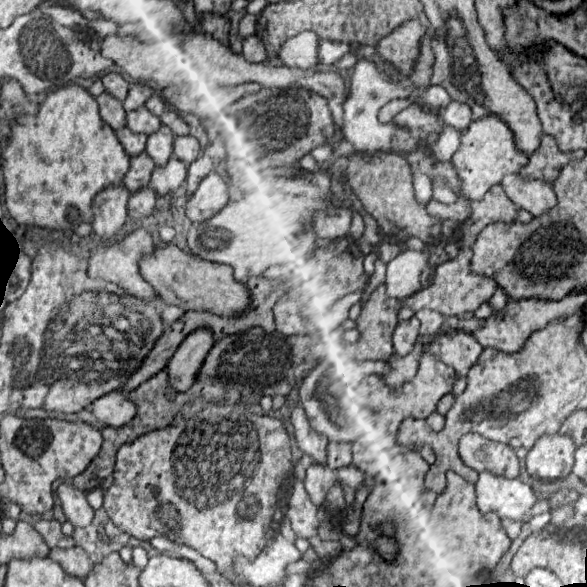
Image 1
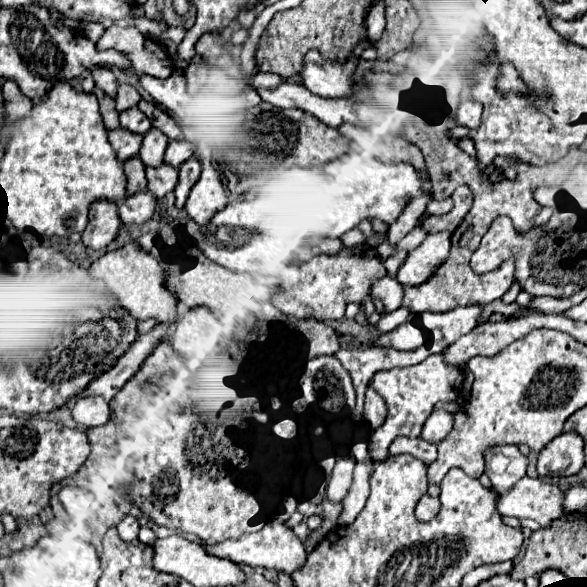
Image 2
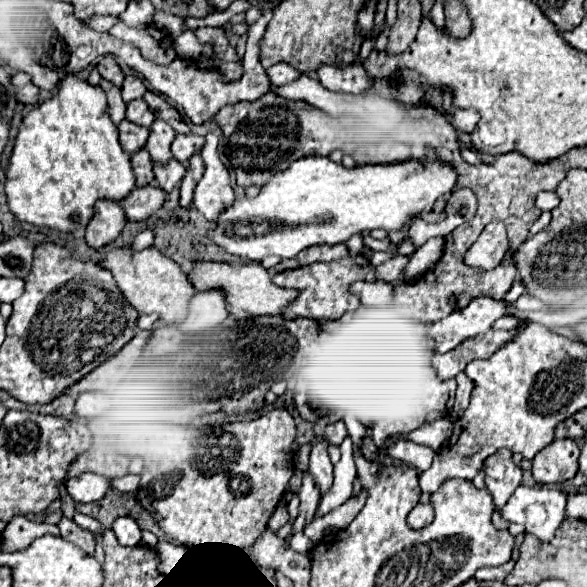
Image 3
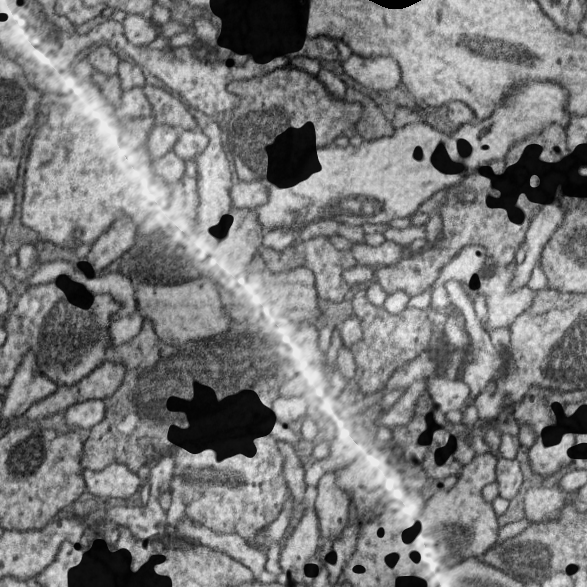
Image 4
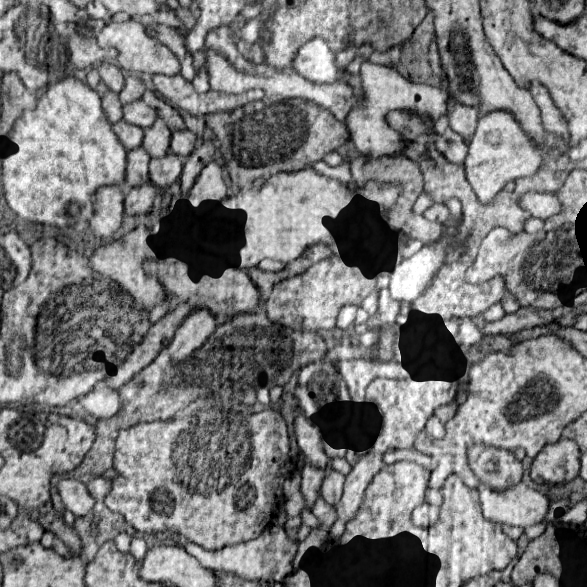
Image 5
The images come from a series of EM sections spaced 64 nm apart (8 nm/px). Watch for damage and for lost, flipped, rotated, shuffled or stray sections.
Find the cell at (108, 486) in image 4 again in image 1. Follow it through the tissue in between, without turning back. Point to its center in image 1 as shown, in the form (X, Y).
(79, 513)

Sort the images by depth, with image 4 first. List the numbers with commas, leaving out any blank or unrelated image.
4, 3, 2, 5, 1

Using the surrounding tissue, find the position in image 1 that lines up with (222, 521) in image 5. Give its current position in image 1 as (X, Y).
(226, 528)

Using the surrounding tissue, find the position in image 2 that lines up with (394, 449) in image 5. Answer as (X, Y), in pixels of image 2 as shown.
(399, 442)

